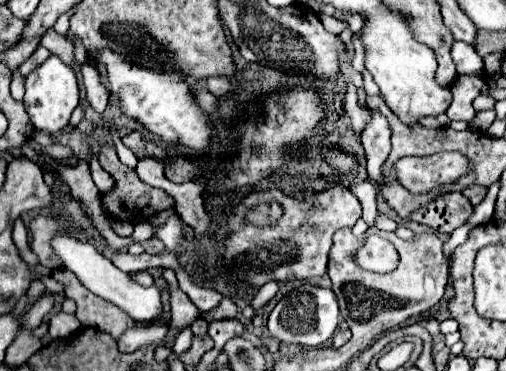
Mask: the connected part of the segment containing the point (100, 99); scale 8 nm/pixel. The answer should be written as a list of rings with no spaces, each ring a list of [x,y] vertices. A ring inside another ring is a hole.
[[[85,62],[81,66],[81,72],[83,72],[83,82],[85,82],[85,88],[87,88],[87,100],[91,104],[91,108],[95,112],[103,112],[105,106],[107,106],[107,100],[109,100],[109,92],[103,90],[103,84],[99,80],[99,74],[97,74],[97,68],[93,62]]]

